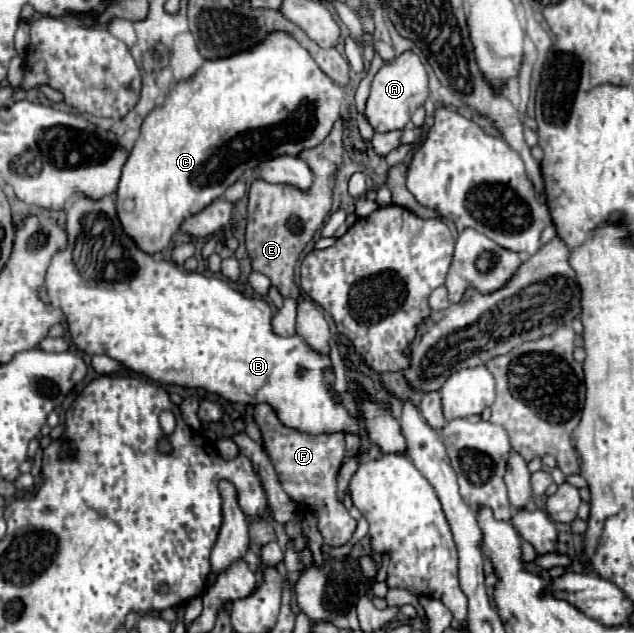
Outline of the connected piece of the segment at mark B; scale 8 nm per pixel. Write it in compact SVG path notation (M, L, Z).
M83 193L75 195L75 199L71 201L71 205L67 207L67 219L65 219L65 231L67 231L67 245L61 247L53 259L51 259L51 265L47 269L47 277L45 277L45 291L47 291L47 299L53 307L59 307L67 319L67 325L69 325L69 339L71 339L71 345L75 345L79 351L87 353L87 355L107 355L115 361L119 361L125 369L133 371L133 373L139 373L139 375L145 375L161 385L179 385L179 387L193 387L193 389L205 389L209 393L215 393L227 401L233 401L233 403L269 403L277 413L279 413L279 419L287 425L287 427L295 427L299 431L307 431L307 433L333 433L333 431L345 431L345 433L361 433L367 431L371 435L371 441L377 443L383 451L387 453L405 453L407 451L407 445L405 445L405 437L401 433L401 427L399 427L399 421L391 415L391 407L389 403L371 403L367 401L367 393L359 389L359 395L365 399L363 405L359 405L359 411L363 411L363 417L359 419L353 419L347 415L345 407L341 405L339 399L333 399L331 397L331 383L327 381L327 373L325 369L331 367L331 359L329 357L323 357L315 351L311 351L303 339L299 339L297 335L293 337L279 337L271 331L271 307L267 301L263 299L249 299L241 293L237 293L227 281L221 281L219 277L209 277L209 275L203 275L203 273L191 273L191 271L185 271L183 267L175 265L173 261L163 261L163 259L155 259L147 253L143 253L131 237L125 235L125 231L121 229L121 223L117 219L117 213L115 213L115 199L113 195L105 195L103 199L89 199L85 197Z

